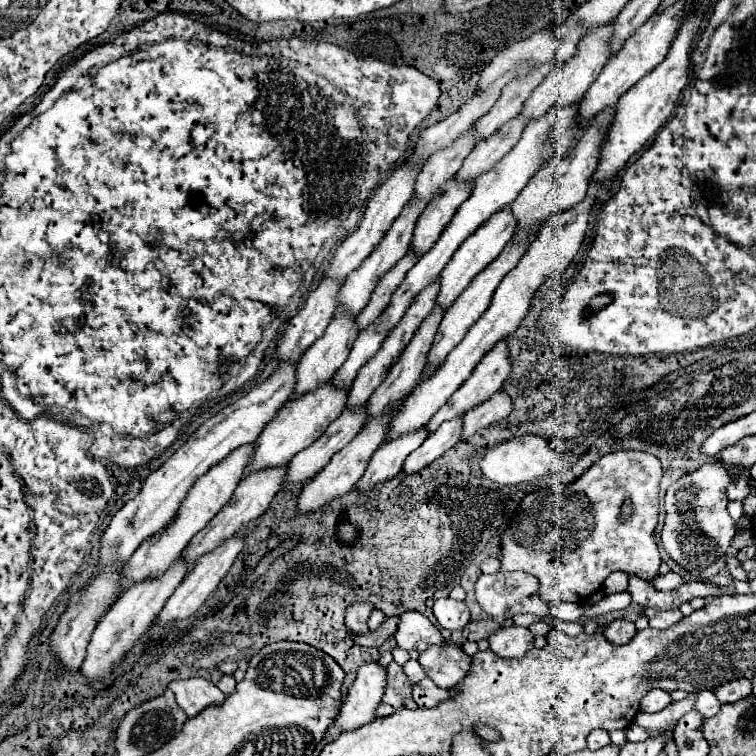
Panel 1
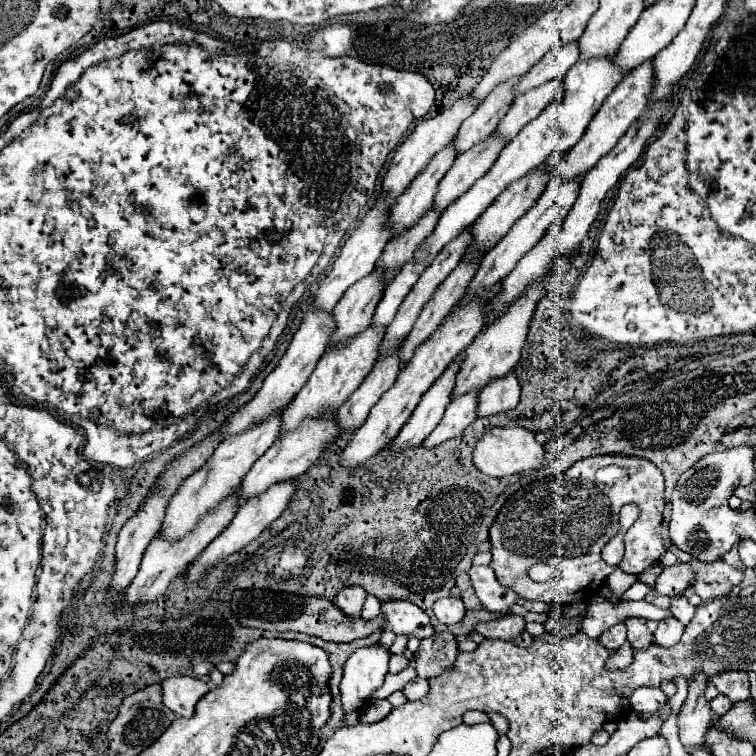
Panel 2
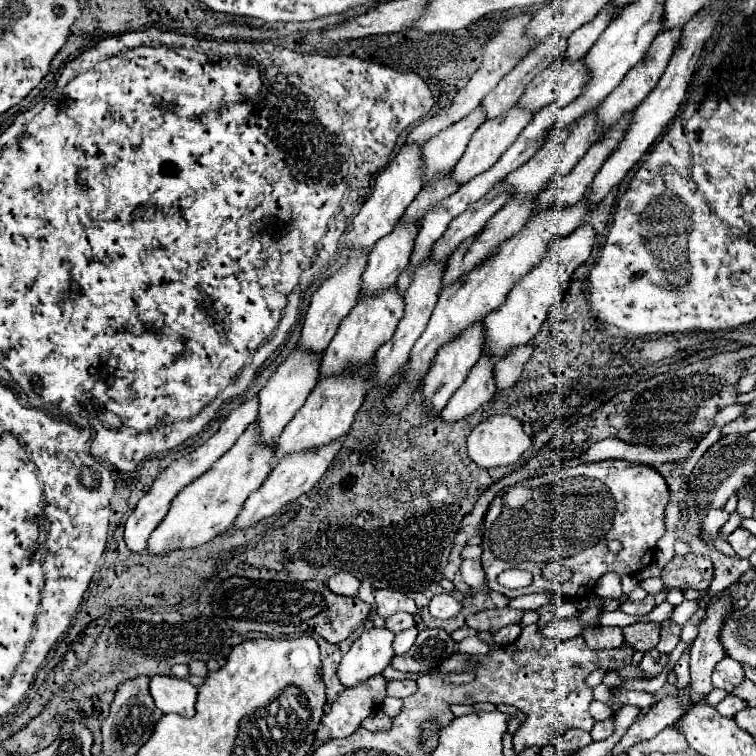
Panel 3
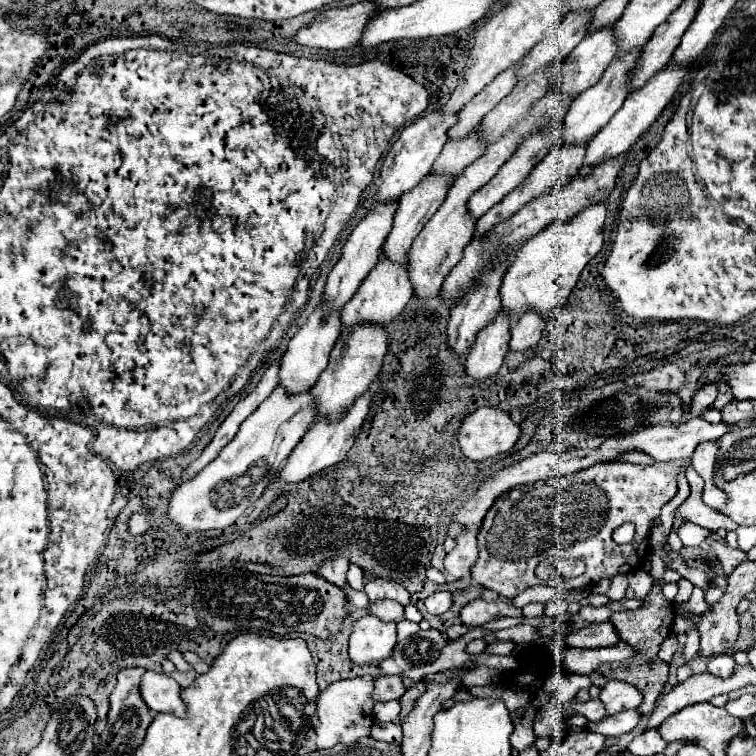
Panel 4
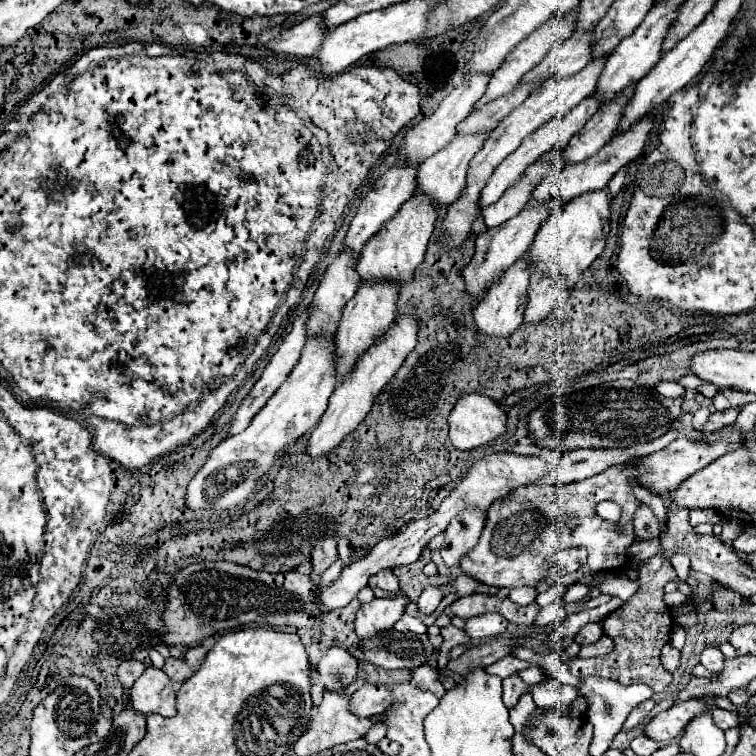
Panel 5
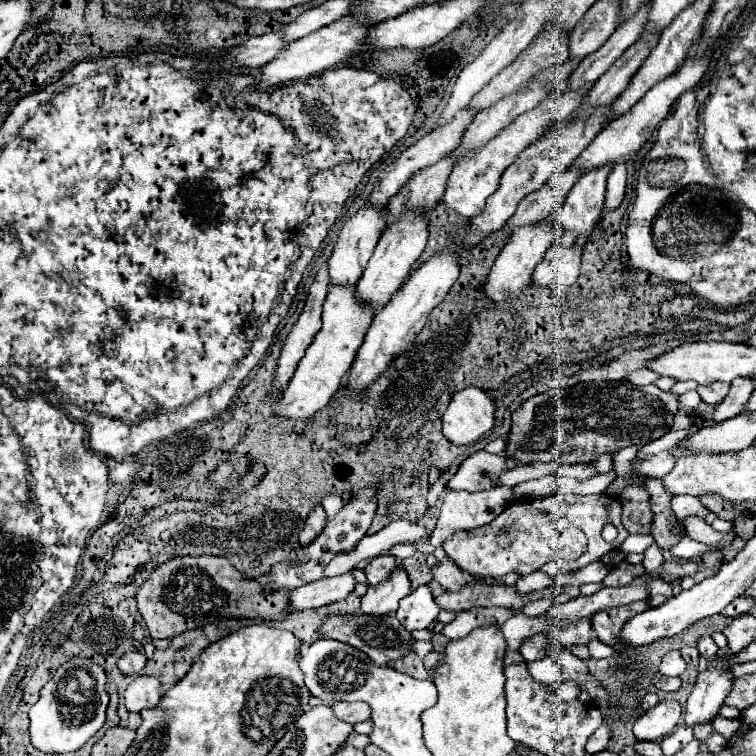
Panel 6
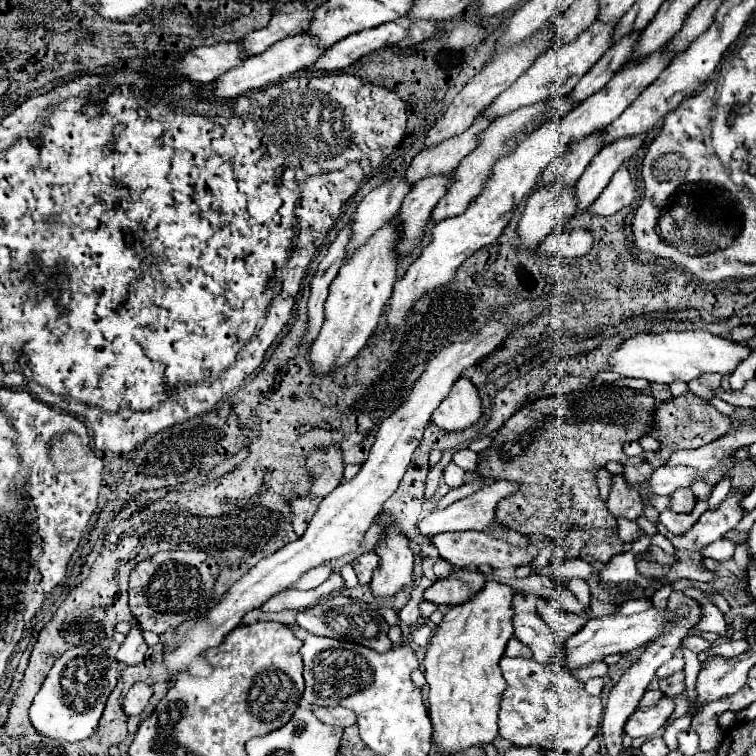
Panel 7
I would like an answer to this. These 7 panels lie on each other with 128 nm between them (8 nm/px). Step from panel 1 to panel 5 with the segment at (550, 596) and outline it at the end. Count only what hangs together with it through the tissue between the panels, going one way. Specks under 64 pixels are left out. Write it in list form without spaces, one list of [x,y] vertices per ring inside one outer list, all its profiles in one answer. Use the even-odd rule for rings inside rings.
[[[734,432],[732,436],[728,436],[722,442],[714,442],[714,444],[704,444],[704,442],[690,442],[686,438],[678,438],[672,444],[668,444],[664,450],[654,452],[650,456],[642,456],[642,458],[634,458],[626,464],[616,464],[606,468],[604,472],[586,478],[586,480],[578,480],[578,482],[570,482],[566,486],[538,486],[538,484],[530,484],[524,488],[518,488],[516,492],[510,492],[504,500],[496,500],[496,504],[492,504],[492,508],[488,510],[488,518],[486,518],[486,526],[482,530],[482,536],[476,544],[476,548],[470,552],[470,556],[466,556],[460,562],[460,568],[466,576],[486,584],[486,586],[496,586],[496,588],[522,588],[522,586],[530,586],[536,588],[540,580],[546,578],[544,574],[544,564],[546,558],[554,552],[560,550],[568,550],[568,548],[586,548],[588,550],[588,564],[584,566],[584,570],[588,568],[588,572],[620,572],[626,568],[628,564],[628,548],[636,542],[636,532],[634,532],[634,514],[636,510],[642,506],[642,502],[634,496],[634,486],[644,486],[650,492],[664,496],[674,492],[684,480],[688,480],[688,476],[696,474],[698,470],[702,470],[704,466],[708,466],[712,460],[716,460],[718,456],[722,456],[730,444],[740,444],[744,440],[746,434],[742,432]],[[604,500],[612,500],[622,508],[622,516],[620,516],[620,526],[624,528],[624,534],[616,534],[616,528],[612,522],[600,518],[596,514],[596,504],[604,502]]]

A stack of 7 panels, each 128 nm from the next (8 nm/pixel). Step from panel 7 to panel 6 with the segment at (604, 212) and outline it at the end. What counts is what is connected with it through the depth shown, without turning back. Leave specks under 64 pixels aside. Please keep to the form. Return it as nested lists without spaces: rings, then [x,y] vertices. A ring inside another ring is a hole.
[[[616,164],[608,176],[608,188],[606,188],[606,210],[614,210],[620,206],[626,192],[626,166]]]

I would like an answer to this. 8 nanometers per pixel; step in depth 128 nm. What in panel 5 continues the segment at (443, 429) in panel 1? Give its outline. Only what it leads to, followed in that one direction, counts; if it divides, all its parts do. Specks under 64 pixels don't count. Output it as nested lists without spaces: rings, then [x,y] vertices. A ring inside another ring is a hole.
[[[518,260],[514,266],[510,266],[504,274],[504,278],[490,288],[490,292],[486,294],[484,302],[480,302],[474,308],[474,326],[478,330],[478,334],[482,336],[498,336],[498,338],[508,338],[516,332],[516,328],[522,324],[522,314],[526,308],[526,300],[528,300],[528,266],[524,264],[524,260]]]

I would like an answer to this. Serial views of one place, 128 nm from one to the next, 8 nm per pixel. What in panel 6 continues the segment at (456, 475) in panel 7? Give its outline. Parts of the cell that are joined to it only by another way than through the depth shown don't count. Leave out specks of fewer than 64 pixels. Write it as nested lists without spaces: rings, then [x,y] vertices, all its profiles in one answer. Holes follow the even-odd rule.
[[[496,486],[488,492],[476,492],[476,494],[468,494],[468,492],[446,492],[446,498],[442,502],[442,510],[440,510],[440,518],[438,524],[434,528],[434,532],[430,534],[430,544],[434,548],[442,548],[442,544],[452,538],[456,532],[462,530],[474,530],[480,528],[484,524],[488,524],[492,518],[496,518],[510,502],[514,500],[512,488],[510,486]]]

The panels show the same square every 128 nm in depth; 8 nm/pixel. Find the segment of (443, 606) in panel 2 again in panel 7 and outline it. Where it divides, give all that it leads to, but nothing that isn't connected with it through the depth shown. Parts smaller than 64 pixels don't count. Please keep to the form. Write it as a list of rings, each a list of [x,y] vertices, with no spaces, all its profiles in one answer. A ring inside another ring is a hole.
[[[410,598],[410,602],[398,612],[400,620],[402,620],[404,624],[408,624],[408,626],[416,626],[418,620],[420,620],[420,604],[422,604],[422,602],[424,602],[422,598]]]

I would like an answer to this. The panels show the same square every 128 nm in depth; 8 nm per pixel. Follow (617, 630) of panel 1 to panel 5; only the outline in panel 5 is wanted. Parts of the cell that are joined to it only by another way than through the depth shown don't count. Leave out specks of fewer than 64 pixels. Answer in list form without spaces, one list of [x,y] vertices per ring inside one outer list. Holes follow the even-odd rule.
[[[586,624],[586,626],[582,626],[580,632],[576,634],[574,642],[580,644],[580,646],[584,646],[584,644],[594,644],[594,642],[598,642],[602,636],[604,636],[604,630],[602,630],[600,624]]]

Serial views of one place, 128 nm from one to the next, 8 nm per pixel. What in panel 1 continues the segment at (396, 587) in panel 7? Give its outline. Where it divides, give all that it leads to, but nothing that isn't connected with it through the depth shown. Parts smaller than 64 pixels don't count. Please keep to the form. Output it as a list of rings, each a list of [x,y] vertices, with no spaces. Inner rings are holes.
[[[378,662],[364,664],[358,670],[354,684],[350,686],[344,698],[344,704],[340,708],[334,726],[340,732],[350,732],[378,720],[376,710],[382,704],[384,686],[386,686],[386,670],[380,668]]]

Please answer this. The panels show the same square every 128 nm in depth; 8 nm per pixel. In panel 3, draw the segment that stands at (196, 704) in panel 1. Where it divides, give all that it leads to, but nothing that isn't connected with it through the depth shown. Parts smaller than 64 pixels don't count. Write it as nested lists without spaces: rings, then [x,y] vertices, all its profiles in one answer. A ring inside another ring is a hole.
[[[154,676],[150,682],[150,694],[164,714],[174,712],[182,718],[190,718],[194,714],[198,688],[182,678]]]

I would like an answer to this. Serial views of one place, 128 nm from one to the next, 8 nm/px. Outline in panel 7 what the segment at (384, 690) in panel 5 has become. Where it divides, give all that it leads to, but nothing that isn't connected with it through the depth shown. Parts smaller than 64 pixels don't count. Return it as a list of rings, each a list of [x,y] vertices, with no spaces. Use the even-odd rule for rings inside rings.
[[[332,706],[332,708],[314,708],[316,716],[328,724],[334,724],[334,726],[352,726],[356,724],[356,712],[350,710],[350,708],[344,708],[344,706]]]

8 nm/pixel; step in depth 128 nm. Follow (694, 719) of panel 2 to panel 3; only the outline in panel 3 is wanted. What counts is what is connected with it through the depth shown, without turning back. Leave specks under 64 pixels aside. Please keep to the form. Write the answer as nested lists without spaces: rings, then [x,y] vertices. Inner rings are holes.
[[[728,596],[714,598],[708,606],[706,620],[700,624],[700,632],[692,644],[692,650],[690,650],[692,682],[690,682],[690,694],[688,694],[690,708],[696,704],[704,704],[708,692],[714,688],[710,676],[712,676],[714,666],[724,658],[718,632],[720,632],[724,614],[728,614],[728,610],[730,610]]]

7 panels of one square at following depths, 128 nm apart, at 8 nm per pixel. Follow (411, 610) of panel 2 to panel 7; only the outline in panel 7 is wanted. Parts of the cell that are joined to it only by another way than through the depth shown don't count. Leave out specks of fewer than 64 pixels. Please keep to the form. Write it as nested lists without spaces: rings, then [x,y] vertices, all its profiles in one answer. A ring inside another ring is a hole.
[[[366,552],[366,554],[358,556],[358,558],[352,562],[360,584],[368,584],[368,582],[370,582],[372,572],[374,572],[374,568],[378,566],[378,562],[380,562],[380,558],[378,558],[374,552]]]

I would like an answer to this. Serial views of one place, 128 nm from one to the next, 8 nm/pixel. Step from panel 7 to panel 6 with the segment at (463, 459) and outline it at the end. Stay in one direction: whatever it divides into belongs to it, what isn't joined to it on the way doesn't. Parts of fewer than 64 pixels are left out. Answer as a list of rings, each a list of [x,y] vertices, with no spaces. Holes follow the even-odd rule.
[[[480,450],[472,456],[468,456],[458,472],[448,482],[450,490],[466,490],[466,492],[482,492],[498,486],[498,476],[508,470],[506,456],[490,454],[486,450]]]

